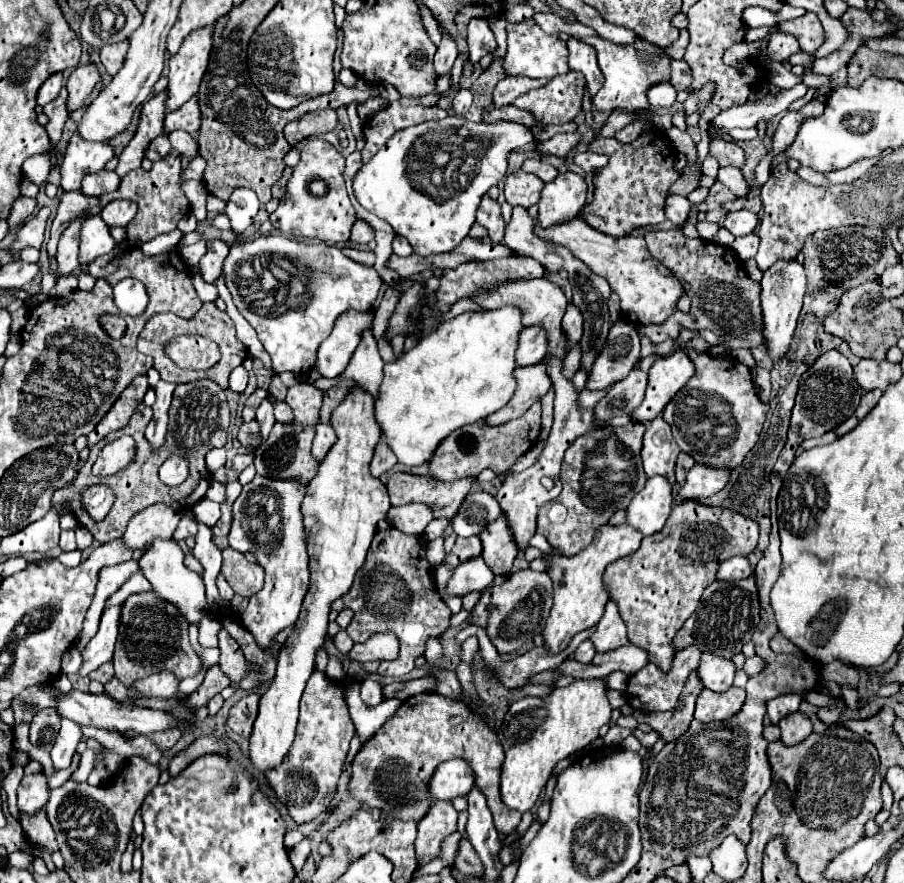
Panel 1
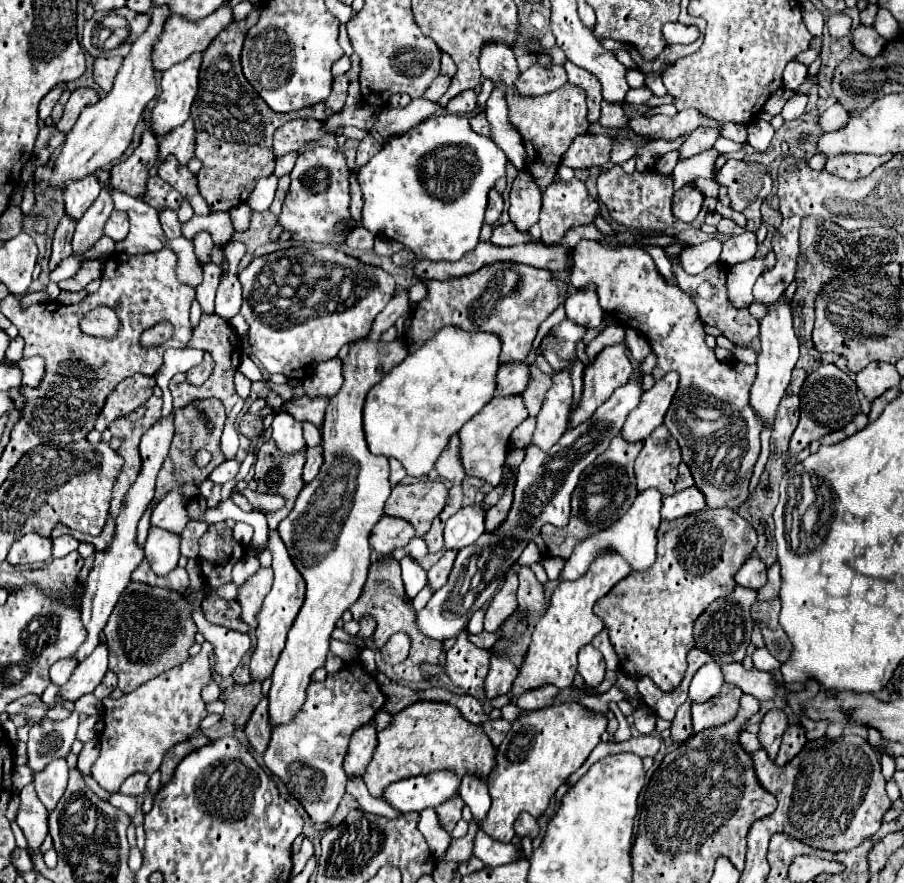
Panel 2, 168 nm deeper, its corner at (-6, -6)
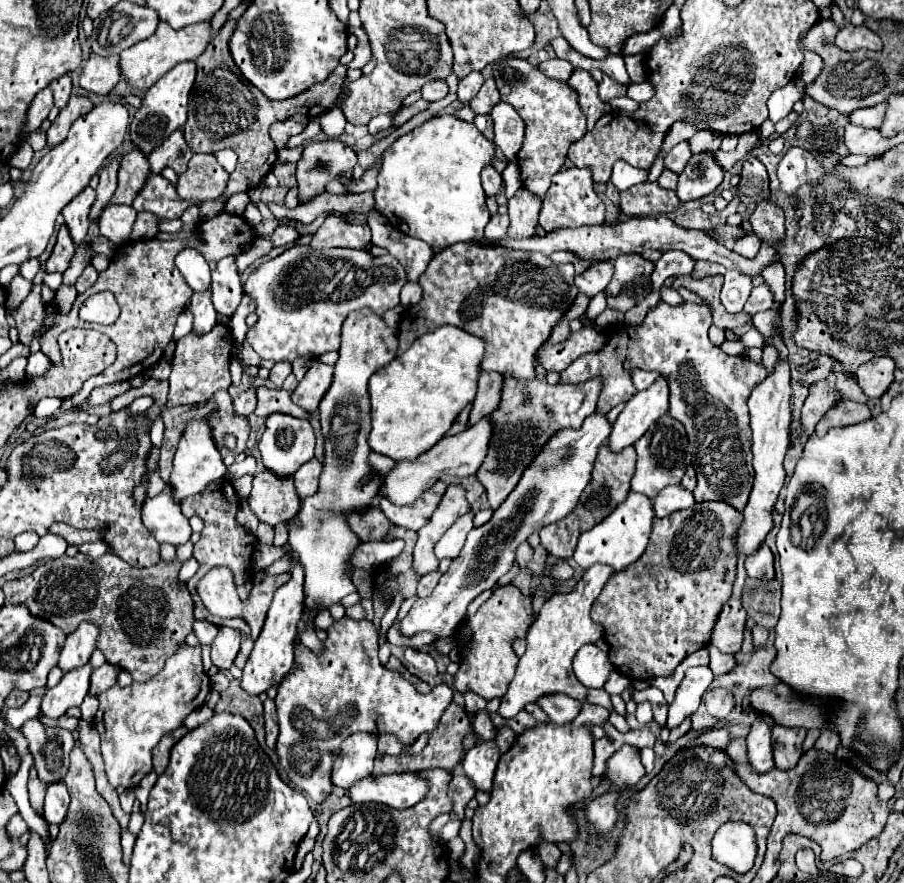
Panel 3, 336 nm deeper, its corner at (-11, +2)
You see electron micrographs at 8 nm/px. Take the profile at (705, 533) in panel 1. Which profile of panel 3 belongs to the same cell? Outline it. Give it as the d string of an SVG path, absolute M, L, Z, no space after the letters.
M703 501L669 517L653 519L653 533L645 555L631 567L617 571L591 609L591 617L605 627L609 659L619 673L633 679L673 675L681 659L709 643L713 623L729 599L735 581L737 551L733 539L737 537L737 527L741 527L741 513L725 501Z

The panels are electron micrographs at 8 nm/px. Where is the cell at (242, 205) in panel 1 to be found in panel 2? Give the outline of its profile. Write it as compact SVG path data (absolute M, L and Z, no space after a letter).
M270 175L270 177L264 177L257 182L250 199L248 199L248 205L252 207L252 211L266 211L269 209L277 190L278 177Z

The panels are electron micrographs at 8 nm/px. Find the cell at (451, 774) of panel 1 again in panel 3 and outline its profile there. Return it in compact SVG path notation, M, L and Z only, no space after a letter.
M395 773L365 777L351 789L353 803L385 803L395 809L409 809L429 793L429 781L417 773Z

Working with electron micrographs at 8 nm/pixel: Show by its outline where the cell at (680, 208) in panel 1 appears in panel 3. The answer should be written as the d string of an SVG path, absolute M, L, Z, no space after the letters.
M699 153L689 159L685 171L679 175L675 191L677 197L683 203L687 203L713 193L721 181L723 181L723 169L715 163L713 153Z

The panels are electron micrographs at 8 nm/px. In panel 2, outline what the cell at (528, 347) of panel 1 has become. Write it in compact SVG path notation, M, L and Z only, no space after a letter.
M510 363L500 365L496 373L496 397L520 395L528 385L528 365L526 363Z

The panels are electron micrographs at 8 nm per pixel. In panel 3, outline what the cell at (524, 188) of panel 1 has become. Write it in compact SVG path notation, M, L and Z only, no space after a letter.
M521 187L509 199L509 219L511 219L509 237L521 239L521 237L535 235L539 211L541 211L541 199L537 199L537 195Z

